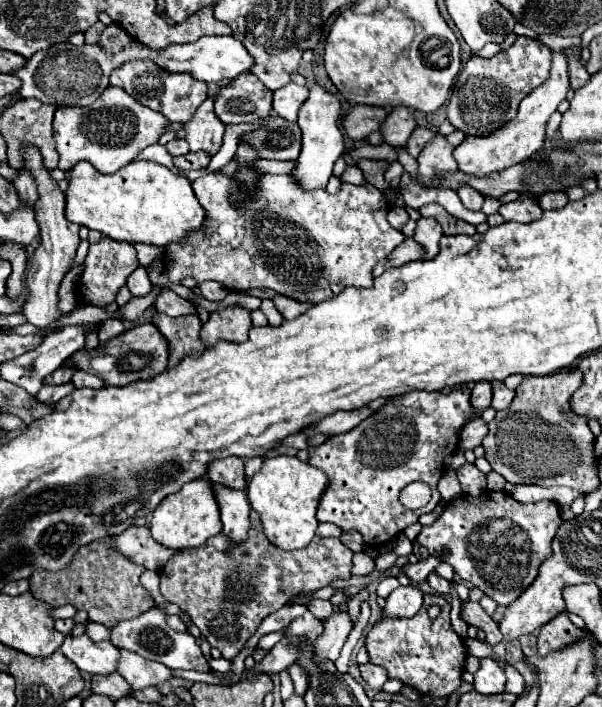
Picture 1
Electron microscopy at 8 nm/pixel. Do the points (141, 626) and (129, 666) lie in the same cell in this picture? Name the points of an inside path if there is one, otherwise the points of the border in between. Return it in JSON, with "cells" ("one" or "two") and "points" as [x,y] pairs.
{"cells":"two","points":[[119,650],[125,649],[129,652],[139,653],[146,659],[159,661],[171,670]]}

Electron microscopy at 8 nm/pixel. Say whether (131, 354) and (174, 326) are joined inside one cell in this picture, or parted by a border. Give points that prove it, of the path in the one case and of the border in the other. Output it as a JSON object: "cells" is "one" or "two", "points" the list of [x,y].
{"cells":"two","points":[[149,320],[156,324],[160,333],[168,340],[170,346],[168,365],[170,367]]}

